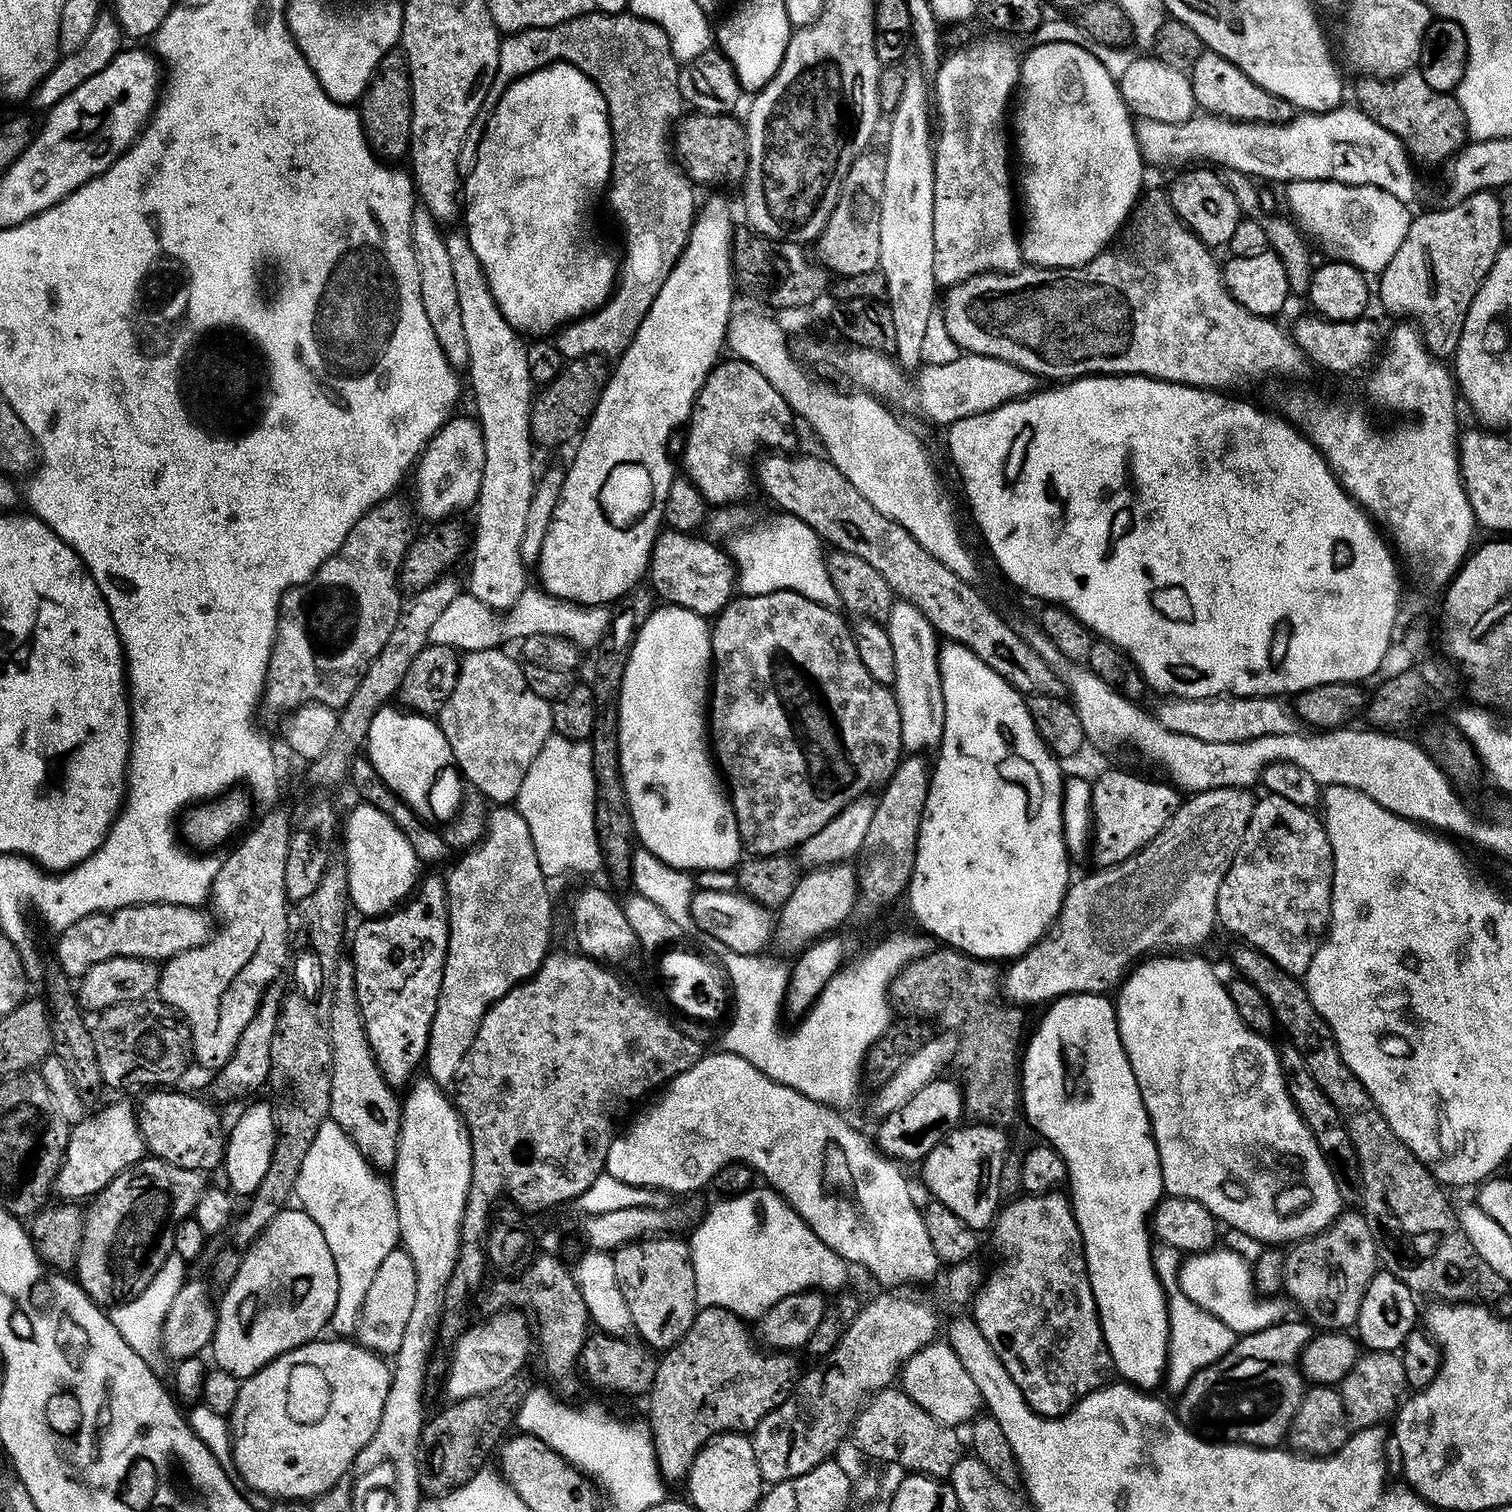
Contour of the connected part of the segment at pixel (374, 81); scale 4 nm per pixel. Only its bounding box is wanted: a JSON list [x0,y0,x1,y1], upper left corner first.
[358,51,412,162]

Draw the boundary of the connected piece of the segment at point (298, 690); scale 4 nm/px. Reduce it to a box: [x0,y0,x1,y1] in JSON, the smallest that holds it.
[262,499,413,717]

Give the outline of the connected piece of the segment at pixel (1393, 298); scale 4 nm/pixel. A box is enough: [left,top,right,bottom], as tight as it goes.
[1379,191,1506,358]

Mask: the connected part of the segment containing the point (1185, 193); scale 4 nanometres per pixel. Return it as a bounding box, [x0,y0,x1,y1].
[1166,166,1242,249]

